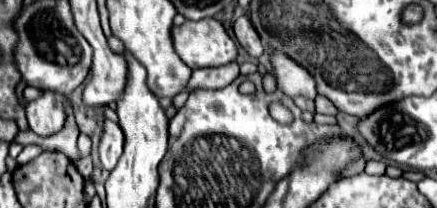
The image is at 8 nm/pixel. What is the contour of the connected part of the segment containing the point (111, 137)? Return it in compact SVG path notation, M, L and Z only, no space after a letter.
M105 120L105 130L101 136L101 144L99 144L99 156L103 166L111 172L115 168L115 164L119 162L123 154L123 136L121 136L121 128L119 124Z

